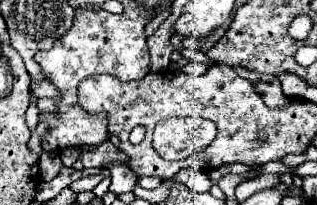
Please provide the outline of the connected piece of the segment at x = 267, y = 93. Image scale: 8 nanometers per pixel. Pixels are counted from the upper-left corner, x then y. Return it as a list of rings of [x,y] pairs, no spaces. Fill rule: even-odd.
[[[235,67],[235,71],[239,73],[239,77],[249,79],[259,93],[263,93],[265,105],[275,107],[275,109],[277,107],[283,109],[283,107],[287,107],[291,103],[291,99],[283,95],[281,83],[279,83],[279,79],[275,75],[257,75],[257,73],[251,73],[251,71],[243,69],[243,67]]]

